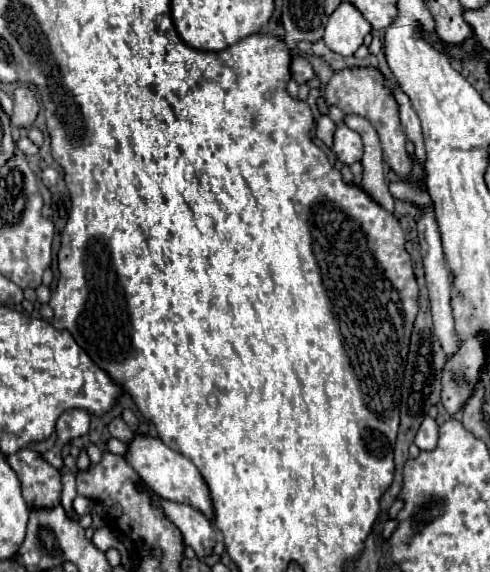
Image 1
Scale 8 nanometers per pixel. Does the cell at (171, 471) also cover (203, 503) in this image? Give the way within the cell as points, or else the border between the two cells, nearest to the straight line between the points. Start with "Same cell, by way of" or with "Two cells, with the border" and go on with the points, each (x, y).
Same cell, by way of (185, 489)

